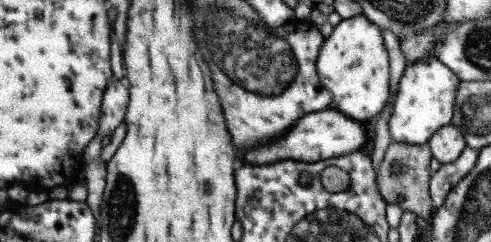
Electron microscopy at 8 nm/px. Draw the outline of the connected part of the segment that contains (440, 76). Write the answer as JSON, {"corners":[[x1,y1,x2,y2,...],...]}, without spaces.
{"corners":[[424,56,414,63,408,63,398,82,398,89,393,99,393,108,387,121,387,128,392,142,420,145,452,119,455,105,455,91,459,79,435,56]]}

